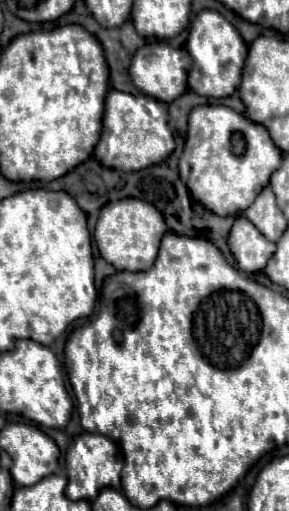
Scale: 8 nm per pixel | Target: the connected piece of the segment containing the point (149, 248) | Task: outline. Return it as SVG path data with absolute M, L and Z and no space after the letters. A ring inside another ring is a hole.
M122 199L110 205L104 205L96 223L94 239L104 261L114 265L118 271L146 271L154 265L160 239L168 231L162 213L154 205L142 199Z

